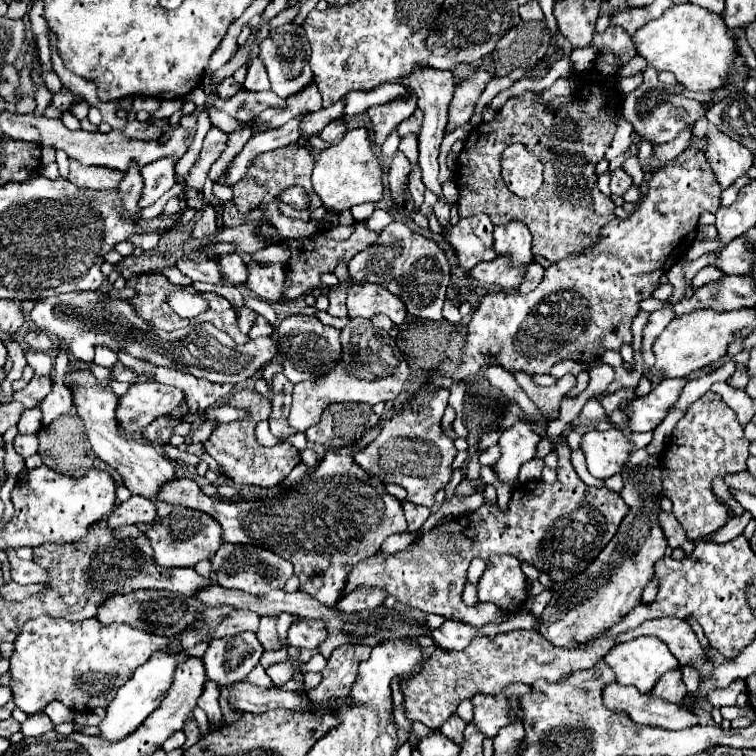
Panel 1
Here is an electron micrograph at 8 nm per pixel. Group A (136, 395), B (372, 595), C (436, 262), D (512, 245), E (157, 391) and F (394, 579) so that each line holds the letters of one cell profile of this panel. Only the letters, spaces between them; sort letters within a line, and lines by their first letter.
A E
B
C
D
F

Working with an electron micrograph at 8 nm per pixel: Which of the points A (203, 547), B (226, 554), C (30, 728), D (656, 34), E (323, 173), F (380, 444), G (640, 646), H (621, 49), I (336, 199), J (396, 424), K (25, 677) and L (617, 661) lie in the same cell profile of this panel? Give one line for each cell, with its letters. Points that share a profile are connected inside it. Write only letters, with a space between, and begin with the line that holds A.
A
B
C
D
E I
F J
G L
H
K

